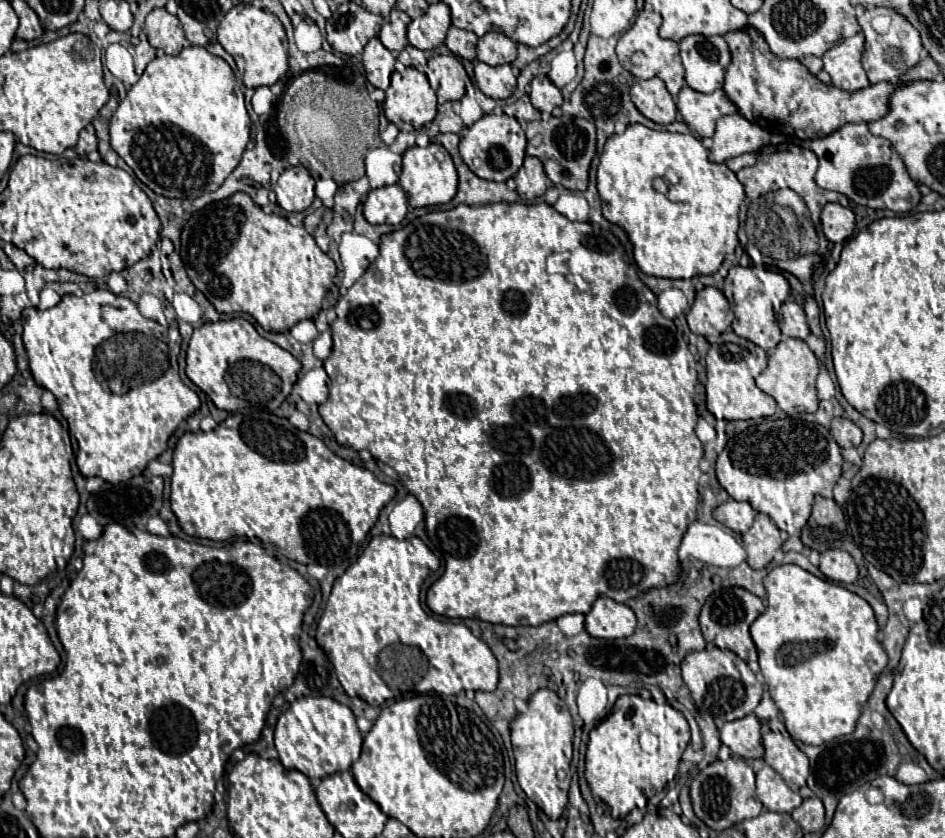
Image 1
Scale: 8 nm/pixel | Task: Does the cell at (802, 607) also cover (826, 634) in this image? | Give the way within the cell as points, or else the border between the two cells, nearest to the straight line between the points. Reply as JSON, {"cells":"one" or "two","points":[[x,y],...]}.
{"cells":"one","points":[[805,629]]}

